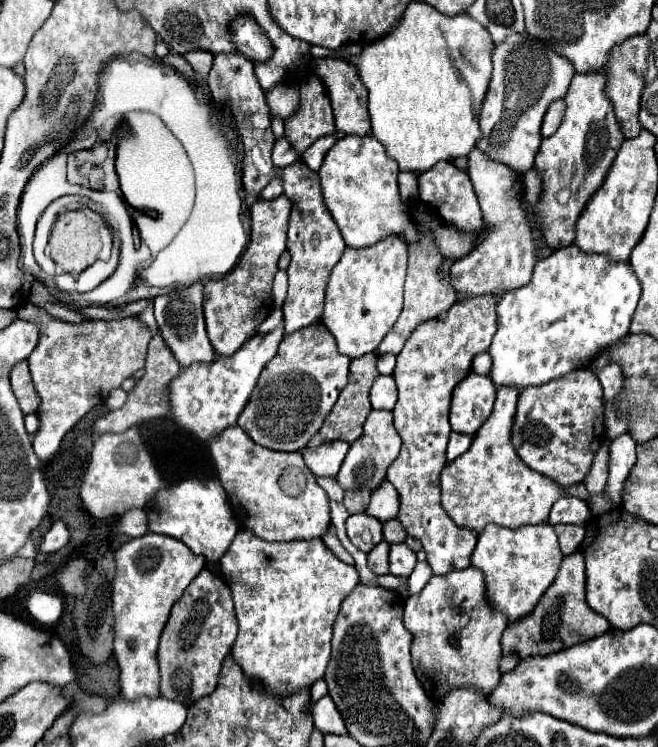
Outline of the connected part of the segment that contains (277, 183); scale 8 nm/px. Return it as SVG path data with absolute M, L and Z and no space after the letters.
M279 172L271 178L271 182L267 184L267 188L263 190L263 196L261 198L265 198L265 200L273 200L273 198L277 198L277 196L281 196L283 194L283 180L281 180L281 176L279 176Z

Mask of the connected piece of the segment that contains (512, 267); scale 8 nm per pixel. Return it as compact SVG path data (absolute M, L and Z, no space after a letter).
M473 148L467 160L469 176L483 212L485 238L469 256L457 260L451 266L449 280L455 292L467 296L485 296L499 292L505 294L529 284L533 266L539 260L539 246L533 240L533 228L523 200L523 176L509 166L491 160L479 148Z

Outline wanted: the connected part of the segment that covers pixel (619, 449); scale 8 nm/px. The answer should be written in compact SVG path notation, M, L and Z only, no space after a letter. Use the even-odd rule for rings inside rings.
M629 434L629 436L619 436L609 444L611 444L611 464L609 464L609 480L605 492L615 504L621 504L623 482L627 480L627 474L635 464L635 440Z

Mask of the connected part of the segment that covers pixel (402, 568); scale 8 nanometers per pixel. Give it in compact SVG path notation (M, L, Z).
M393 544L389 554L389 564L391 564L391 574L409 576L417 564L417 556L407 544Z

